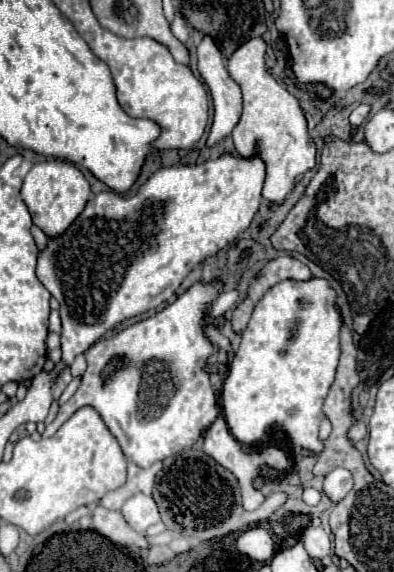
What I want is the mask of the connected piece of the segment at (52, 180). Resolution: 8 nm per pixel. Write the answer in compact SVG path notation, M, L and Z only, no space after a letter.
M50 159L32 165L32 169L24 177L20 197L26 203L34 223L46 235L58 235L58 231L66 231L66 227L82 213L86 199L90 199L90 185L84 179L82 171L72 163Z

